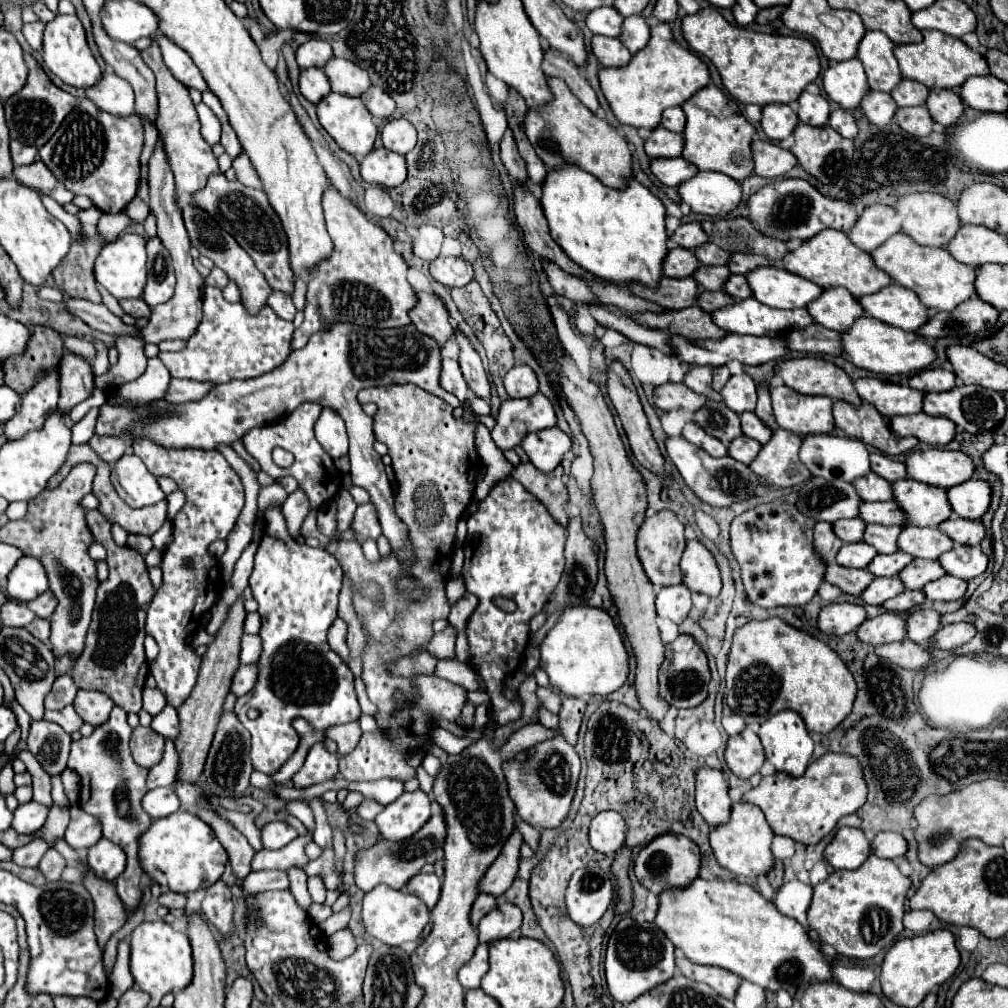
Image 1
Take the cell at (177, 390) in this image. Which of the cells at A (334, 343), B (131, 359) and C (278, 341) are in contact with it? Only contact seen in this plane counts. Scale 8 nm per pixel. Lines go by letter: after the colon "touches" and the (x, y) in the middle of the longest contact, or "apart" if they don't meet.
A: touches (189, 400)
B: apart
C: touches (193, 380)

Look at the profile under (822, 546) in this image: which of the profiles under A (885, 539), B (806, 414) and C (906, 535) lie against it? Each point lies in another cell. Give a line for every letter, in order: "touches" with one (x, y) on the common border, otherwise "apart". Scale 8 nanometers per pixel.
A: apart
B: apart
C: apart

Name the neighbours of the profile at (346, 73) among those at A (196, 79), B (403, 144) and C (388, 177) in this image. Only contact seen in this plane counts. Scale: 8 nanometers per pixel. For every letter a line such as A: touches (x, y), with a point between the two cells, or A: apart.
A: apart
B: apart
C: apart

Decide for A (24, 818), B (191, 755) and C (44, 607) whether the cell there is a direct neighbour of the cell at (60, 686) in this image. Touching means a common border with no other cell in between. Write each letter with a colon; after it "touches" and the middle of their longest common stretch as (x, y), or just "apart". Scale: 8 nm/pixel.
A: apart
B: apart
C: apart

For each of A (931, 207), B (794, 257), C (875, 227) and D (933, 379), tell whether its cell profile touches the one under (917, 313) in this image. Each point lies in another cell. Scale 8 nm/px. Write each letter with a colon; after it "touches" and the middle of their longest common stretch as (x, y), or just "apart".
A: apart
B: touches (876, 291)
C: apart
D: apart

